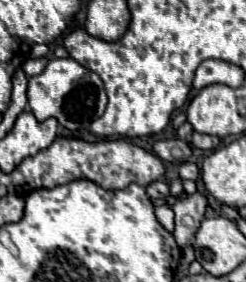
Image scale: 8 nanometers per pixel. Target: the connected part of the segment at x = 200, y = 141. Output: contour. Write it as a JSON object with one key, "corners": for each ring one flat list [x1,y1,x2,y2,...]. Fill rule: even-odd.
{"corners":[[194,133,192,135,192,145,198,147,198,149,204,149,204,151,214,149,214,137,204,135,204,133]]}

